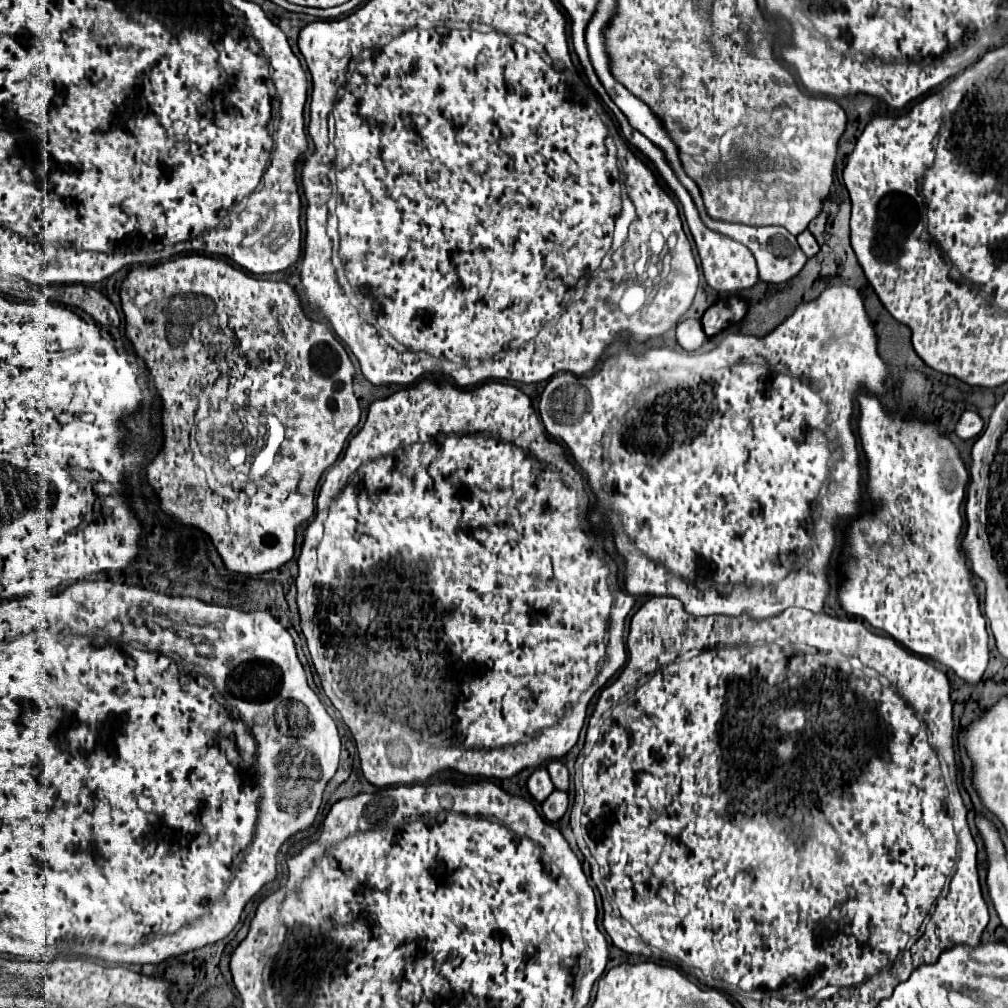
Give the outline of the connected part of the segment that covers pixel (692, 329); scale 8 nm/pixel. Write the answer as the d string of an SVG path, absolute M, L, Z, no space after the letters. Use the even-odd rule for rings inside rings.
M683 320L681 324L677 324L677 344L683 350L687 352L699 350L703 342L705 342L705 334L699 320Z

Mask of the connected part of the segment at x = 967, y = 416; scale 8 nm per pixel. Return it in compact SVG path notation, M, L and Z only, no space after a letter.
M965 412L955 426L955 434L963 440L979 436L981 430L983 430L983 418L977 412Z

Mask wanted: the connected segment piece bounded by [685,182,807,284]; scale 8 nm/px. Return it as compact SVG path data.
M691 182L691 186L685 186L685 188L691 192L691 198L693 198L695 206L699 208L699 216L701 216L701 220L705 222L705 226L709 230L721 232L723 236L729 236L729 238L745 244L753 252L753 256L757 260L757 268L759 268L759 278L763 282L781 284L781 282L787 282L787 280L795 278L801 272L801 268L807 262L807 256L801 252L801 248L797 244L797 238L793 234L789 234L785 228L781 228L781 226L745 226L745 224L729 224L729 222L713 220L713 218L705 216L705 206L703 206L703 200L701 200L697 184Z

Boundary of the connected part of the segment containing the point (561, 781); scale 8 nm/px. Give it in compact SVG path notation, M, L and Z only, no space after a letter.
M553 760L545 768L547 768L547 772L551 776L551 782L555 784L555 788L567 792L567 788L569 788L569 772L567 772L567 766L563 762L559 762L559 760Z

